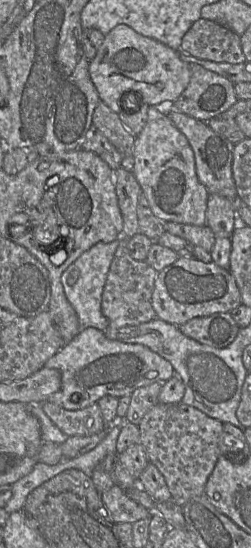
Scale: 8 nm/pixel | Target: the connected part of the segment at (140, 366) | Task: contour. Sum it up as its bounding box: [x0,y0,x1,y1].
[44,328,175,410]

